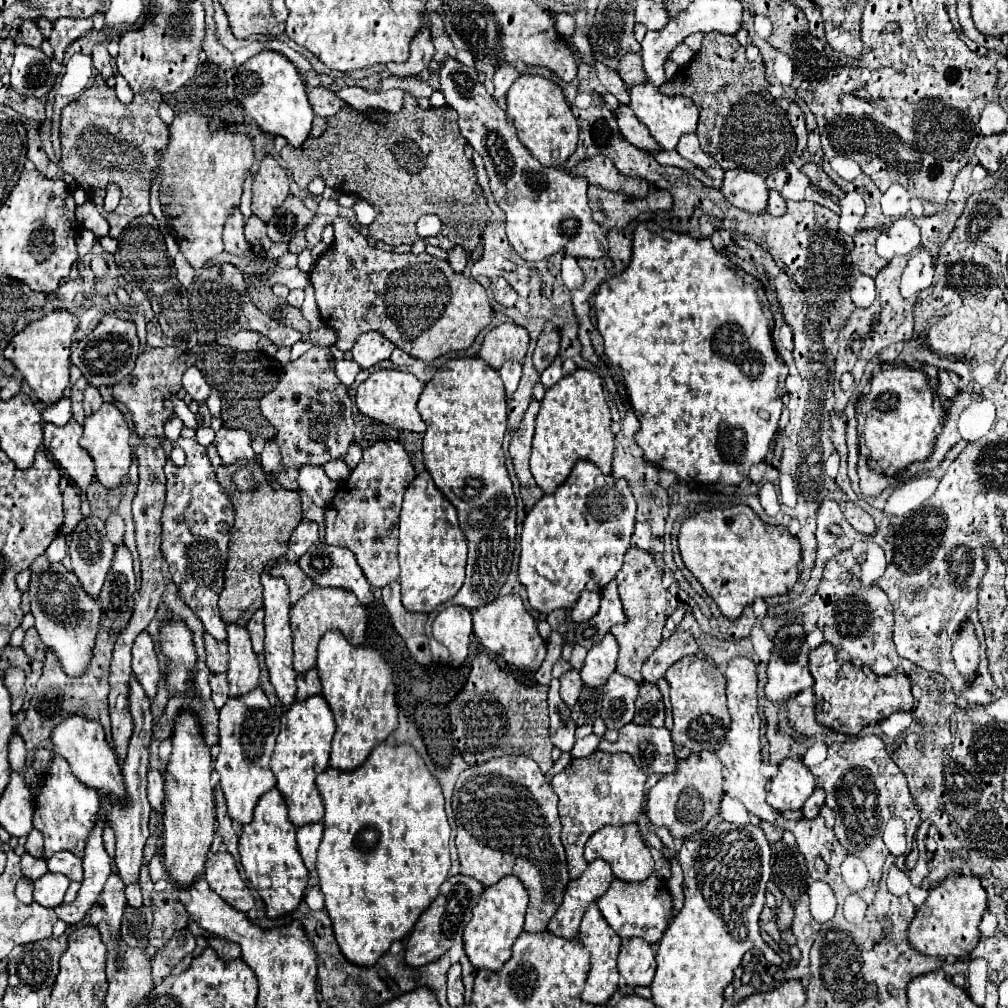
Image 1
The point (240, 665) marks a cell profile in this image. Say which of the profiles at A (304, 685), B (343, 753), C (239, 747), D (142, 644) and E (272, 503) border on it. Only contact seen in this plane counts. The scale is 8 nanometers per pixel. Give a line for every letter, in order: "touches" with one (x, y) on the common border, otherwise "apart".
A: apart
B: apart
C: touches (244, 694)
D: apart
E: touches (237, 623)

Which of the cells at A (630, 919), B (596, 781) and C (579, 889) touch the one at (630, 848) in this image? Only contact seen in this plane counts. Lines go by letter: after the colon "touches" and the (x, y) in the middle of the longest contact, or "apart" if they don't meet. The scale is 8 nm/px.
A: touches (633, 881)
B: touches (598, 830)
C: touches (607, 863)

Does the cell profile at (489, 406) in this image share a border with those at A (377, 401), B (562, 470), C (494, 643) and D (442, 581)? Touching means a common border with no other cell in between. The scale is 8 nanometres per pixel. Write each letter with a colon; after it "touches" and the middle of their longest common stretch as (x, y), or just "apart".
A: touches (419, 410)
B: apart
C: touches (485, 603)
D: touches (459, 527)

